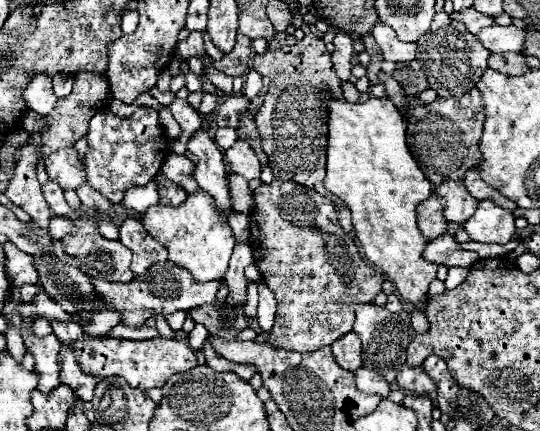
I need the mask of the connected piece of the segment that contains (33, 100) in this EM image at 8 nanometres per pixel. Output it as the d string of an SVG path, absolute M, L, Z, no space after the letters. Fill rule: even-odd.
M34 75L30 79L28 89L24 91L24 99L32 111L40 115L48 115L58 101L58 97L52 91L52 79L46 75Z

